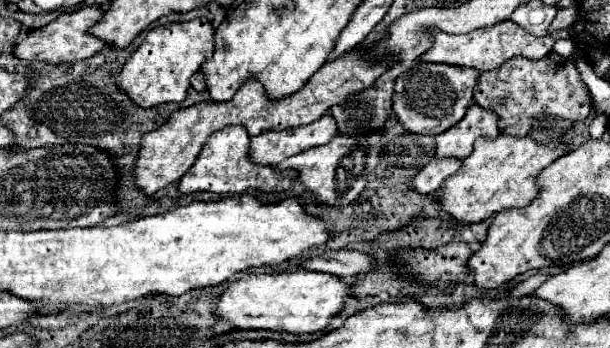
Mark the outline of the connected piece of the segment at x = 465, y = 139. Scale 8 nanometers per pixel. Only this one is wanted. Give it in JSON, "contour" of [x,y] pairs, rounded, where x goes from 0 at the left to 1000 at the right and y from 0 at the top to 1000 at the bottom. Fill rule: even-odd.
{"contour":[[[774,302],[761,342],[748,353],[734,382],[721,382],[721,394],[711,399],[715,417],[715,457],[725,451],[748,451],[748,457],[764,457],[767,440],[774,440],[774,411],[784,399],[813,399],[816,371],[813,371],[813,336],[807,325],[793,325],[793,313],[780,313]]]}

